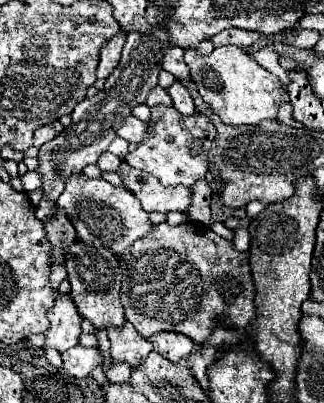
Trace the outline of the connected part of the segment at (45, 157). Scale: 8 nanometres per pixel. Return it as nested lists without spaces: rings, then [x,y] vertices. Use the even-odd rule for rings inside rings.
[[[153,30],[151,40],[143,40],[141,32],[127,34],[127,42],[123,46],[121,62],[105,80],[103,90],[97,96],[83,100],[73,110],[73,124],[63,130],[57,138],[43,144],[39,148],[39,174],[43,178],[43,194],[55,202],[55,198],[63,192],[63,182],[67,174],[81,172],[87,164],[97,164],[99,156],[107,150],[111,140],[115,138],[115,130],[131,114],[137,104],[143,104],[151,88],[157,86],[157,76],[161,72],[161,58],[169,46],[167,30]],[[55,170],[61,170],[57,174]]]

